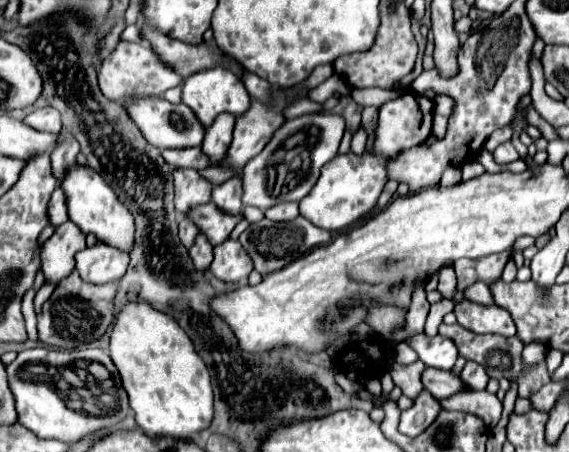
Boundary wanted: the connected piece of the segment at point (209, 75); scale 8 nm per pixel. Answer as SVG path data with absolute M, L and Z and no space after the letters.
M223 65L203 69L203 71L197 71L191 77L187 77L183 83L183 89L181 89L181 101L195 113L195 117L201 121L201 125L205 129L211 127L211 123L215 121L215 117L219 113L231 113L231 115L239 117L251 107L251 97L247 93L243 81L239 81L239 77L233 71L225 69Z

